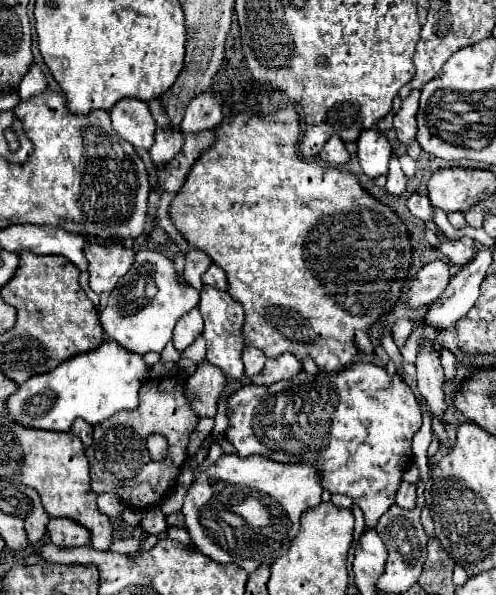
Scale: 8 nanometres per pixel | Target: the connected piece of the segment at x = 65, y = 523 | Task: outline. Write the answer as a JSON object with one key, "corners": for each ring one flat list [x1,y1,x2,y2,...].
{"corners":[[50,518,48,536,52,544,66,546,66,548,86,546,90,544,90,538,92,538,84,526,80,526,78,522,72,522,70,518]]}

